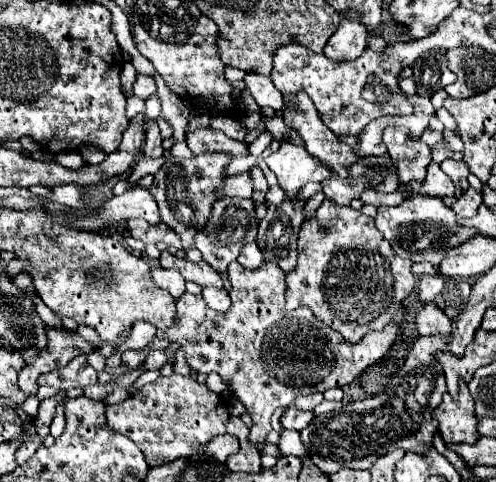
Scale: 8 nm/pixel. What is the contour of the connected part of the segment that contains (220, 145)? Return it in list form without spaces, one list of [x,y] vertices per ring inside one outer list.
[[[199,128],[191,134],[187,134],[187,146],[195,154],[201,154],[201,152],[225,152],[229,156],[247,156],[249,154],[249,146],[245,142],[233,140],[219,130],[205,130],[205,128]]]

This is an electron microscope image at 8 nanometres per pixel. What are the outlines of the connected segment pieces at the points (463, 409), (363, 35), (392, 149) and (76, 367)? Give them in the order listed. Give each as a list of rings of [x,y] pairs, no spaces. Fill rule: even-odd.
[[[459,384],[459,398],[453,402],[449,394],[443,396],[443,402],[433,410],[433,418],[439,422],[437,432],[445,440],[445,444],[459,444],[467,442],[473,444],[479,438],[475,436],[477,430],[477,416],[473,398],[467,390],[467,384]]]
[[[341,16],[341,24],[325,44],[323,54],[331,60],[341,62],[355,60],[367,48],[367,34],[369,30],[363,26],[361,20],[345,20],[345,16]]]
[[[389,126],[383,134],[389,156],[395,162],[399,180],[405,184],[409,180],[425,180],[427,166],[431,164],[431,148],[421,140],[411,140],[407,130]]]
[[[79,354],[65,368],[41,375],[37,380],[37,385],[67,391],[71,388],[85,388],[95,382],[97,382],[97,370],[93,370],[87,364],[87,354]]]

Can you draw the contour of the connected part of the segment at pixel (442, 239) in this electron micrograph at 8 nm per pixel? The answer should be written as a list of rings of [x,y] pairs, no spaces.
[[[429,196],[405,198],[403,204],[395,208],[381,206],[377,210],[375,224],[377,224],[377,230],[391,244],[391,248],[397,252],[397,256],[403,256],[411,262],[431,262],[435,266],[441,264],[449,248],[455,248],[467,242],[469,238],[477,236],[475,228],[457,226],[455,212],[449,206],[445,206],[441,198],[429,198]]]

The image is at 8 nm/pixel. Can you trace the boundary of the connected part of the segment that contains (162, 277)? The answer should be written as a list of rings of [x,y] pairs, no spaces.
[[[153,268],[151,276],[155,284],[163,290],[167,290],[173,298],[181,298],[185,294],[185,280],[177,270],[165,270],[165,268]]]

